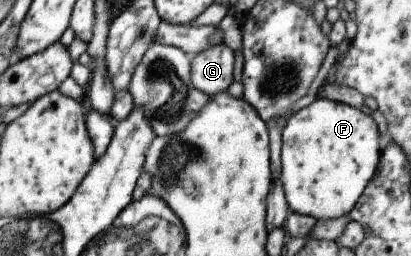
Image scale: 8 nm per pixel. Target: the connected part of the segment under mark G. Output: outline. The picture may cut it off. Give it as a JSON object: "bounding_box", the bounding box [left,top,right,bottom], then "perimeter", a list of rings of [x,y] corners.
{"bounding_box":[190,43,234,97],"perimeter":[[[224,43],[210,47],[190,60],[192,86],[209,97],[227,92],[233,83],[234,52]]]}

